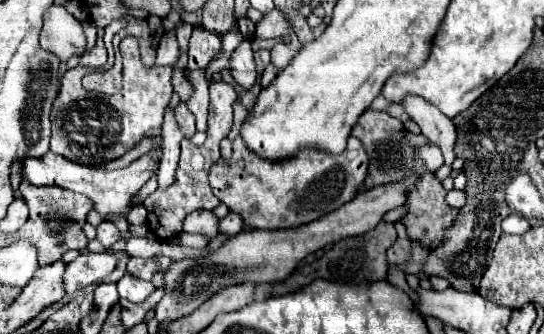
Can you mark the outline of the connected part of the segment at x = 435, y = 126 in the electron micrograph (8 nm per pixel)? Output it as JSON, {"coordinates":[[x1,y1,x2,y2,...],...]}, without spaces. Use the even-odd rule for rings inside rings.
{"coordinates":[[406,96,402,100,402,108,408,112,408,116,420,126,422,134,432,140,434,144,440,144,444,152,445,164,452,164,452,144,456,142,456,128,448,116,444,116,434,104,426,102,422,96]]}

